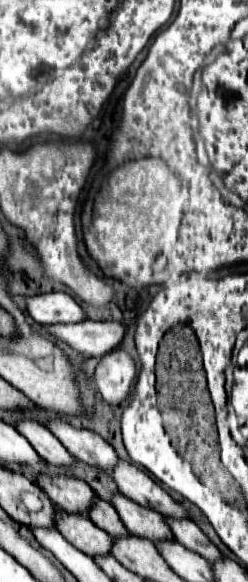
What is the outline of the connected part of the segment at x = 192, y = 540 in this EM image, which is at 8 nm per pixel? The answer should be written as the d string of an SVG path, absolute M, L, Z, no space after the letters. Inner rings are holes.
M164 516L164 520L168 520L168 526L178 542L184 542L184 546L188 546L196 554L204 556L208 562L214 562L220 558L220 550L206 538L206 534L190 518Z

